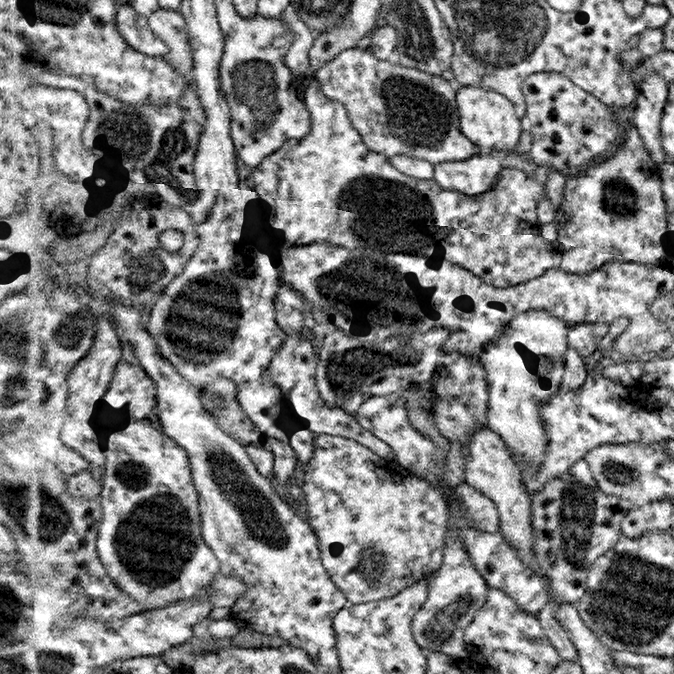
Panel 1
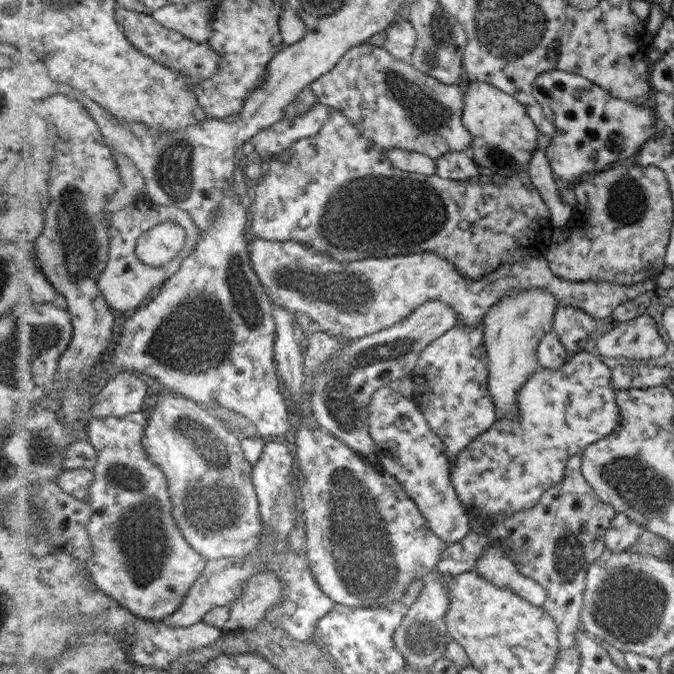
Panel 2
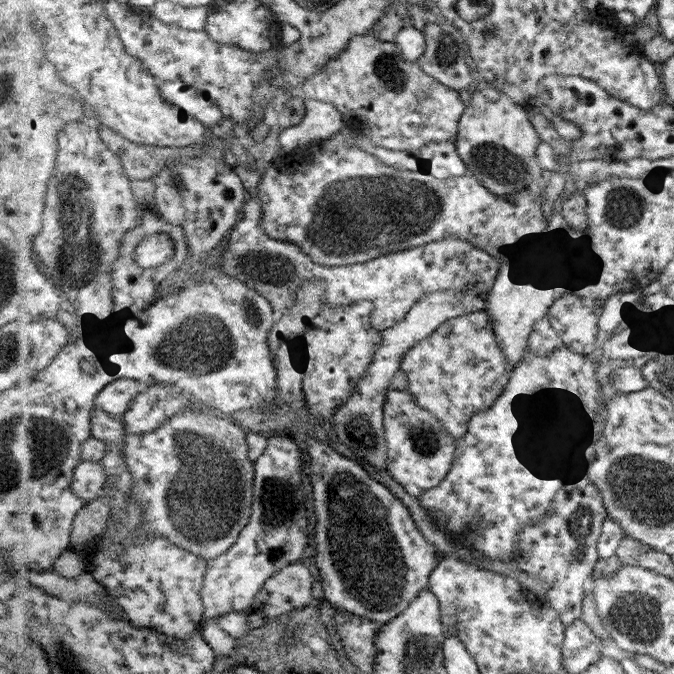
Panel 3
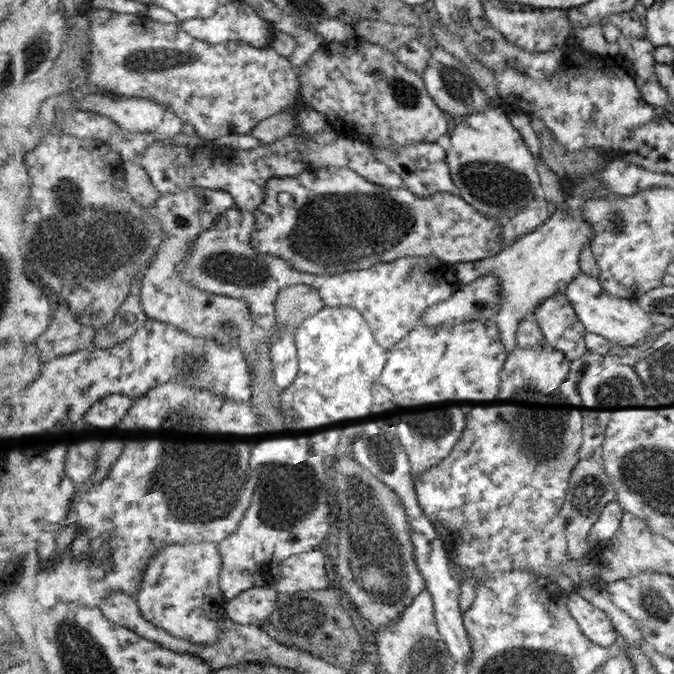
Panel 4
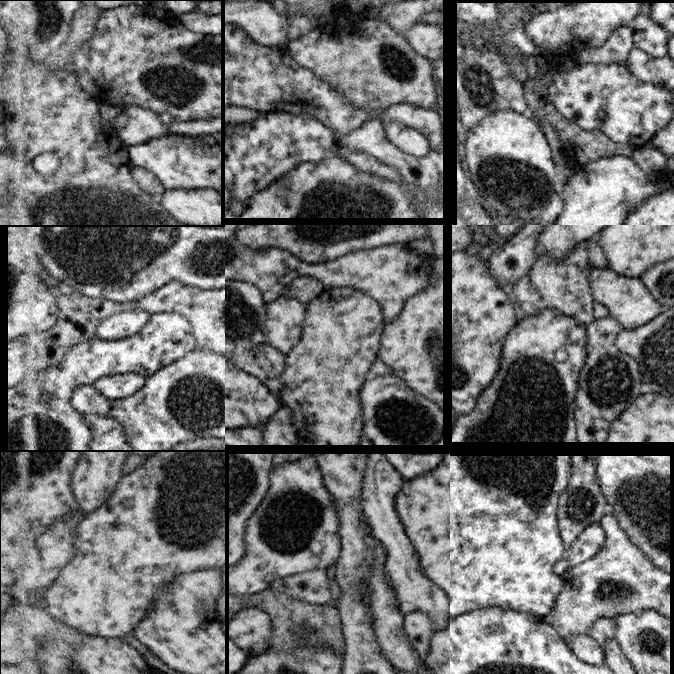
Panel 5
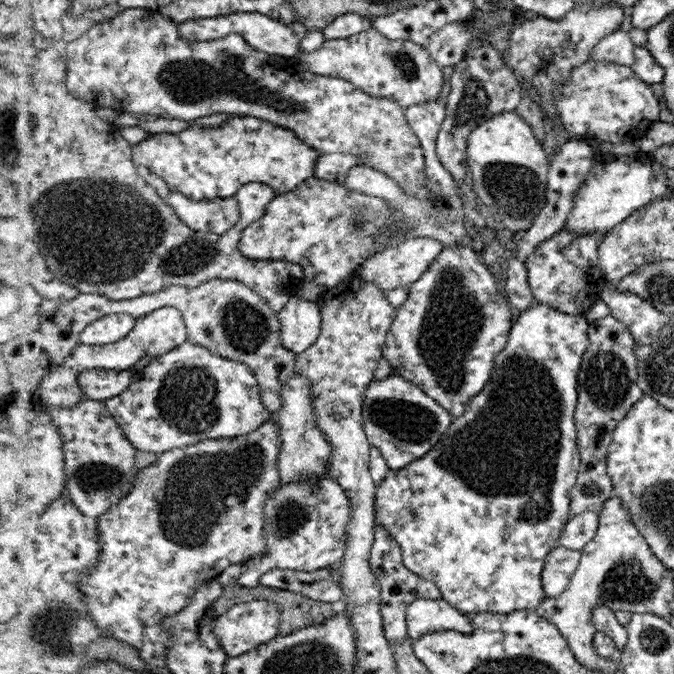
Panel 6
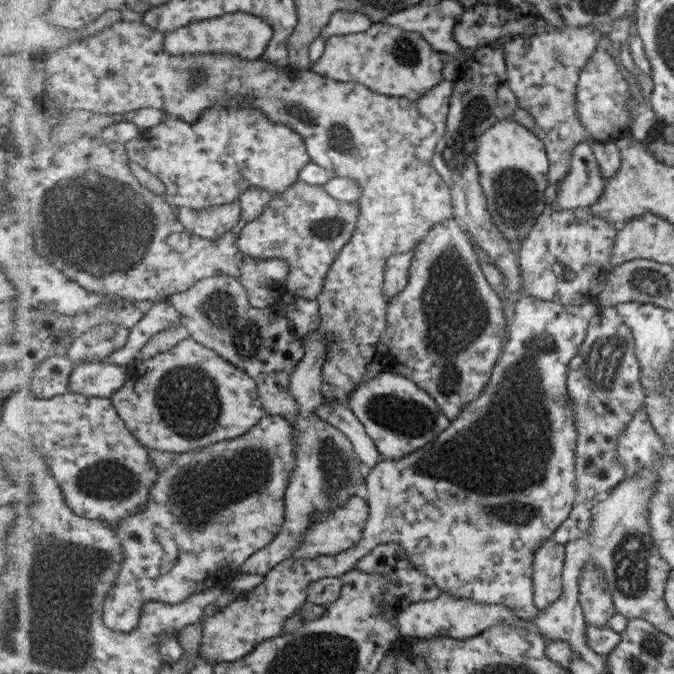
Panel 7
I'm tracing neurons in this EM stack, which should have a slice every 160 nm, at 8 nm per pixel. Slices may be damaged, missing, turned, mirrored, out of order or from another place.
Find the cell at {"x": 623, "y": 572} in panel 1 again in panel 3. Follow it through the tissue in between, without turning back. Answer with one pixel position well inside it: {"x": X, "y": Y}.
{"x": 645, "y": 613}

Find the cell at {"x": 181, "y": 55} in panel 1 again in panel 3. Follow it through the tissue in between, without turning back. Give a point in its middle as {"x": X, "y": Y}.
{"x": 196, "y": 18}

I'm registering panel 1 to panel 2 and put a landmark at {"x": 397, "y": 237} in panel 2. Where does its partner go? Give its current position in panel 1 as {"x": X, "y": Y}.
{"x": 407, "y": 239}

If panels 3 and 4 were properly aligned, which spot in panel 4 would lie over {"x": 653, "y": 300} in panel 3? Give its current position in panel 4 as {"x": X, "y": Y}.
{"x": 646, "y": 313}

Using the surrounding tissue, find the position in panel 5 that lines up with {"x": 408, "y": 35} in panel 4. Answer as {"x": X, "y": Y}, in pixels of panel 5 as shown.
{"x": 408, "y": 18}

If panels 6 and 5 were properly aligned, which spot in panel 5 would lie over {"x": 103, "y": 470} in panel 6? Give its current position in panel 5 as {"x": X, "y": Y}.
{"x": 103, "y": 472}

